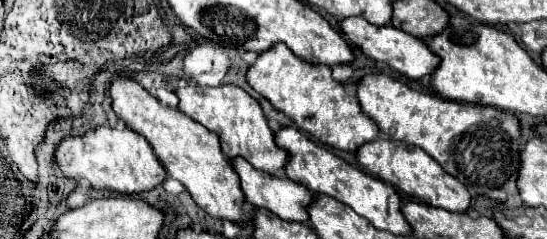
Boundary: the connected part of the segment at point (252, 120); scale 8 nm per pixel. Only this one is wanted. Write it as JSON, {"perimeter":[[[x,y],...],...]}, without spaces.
{"perimeter":[[[189,85],[185,89],[177,89],[179,111],[201,123],[205,129],[213,131],[221,139],[221,149],[229,159],[243,157],[255,169],[265,173],[277,173],[287,165],[289,153],[277,147],[275,135],[261,111],[261,105],[241,87],[237,85],[219,85],[219,87],[197,87]]]}

